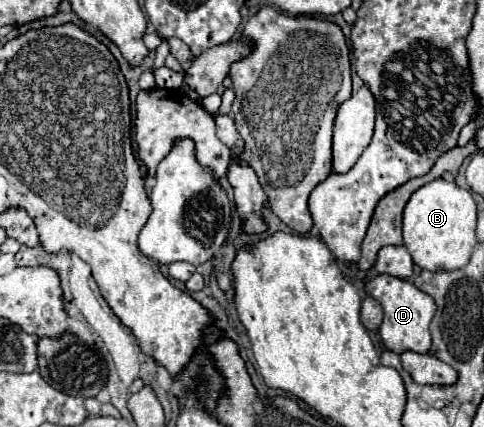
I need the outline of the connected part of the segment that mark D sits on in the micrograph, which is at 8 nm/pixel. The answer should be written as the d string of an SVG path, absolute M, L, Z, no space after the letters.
M375 275L365 283L367 295L377 299L383 307L383 323L379 327L379 335L387 349L395 353L403 351L415 351L415 353L427 353L431 347L431 335L429 335L429 323L437 311L437 305L431 295L417 289L411 281L393 277L393 275Z

